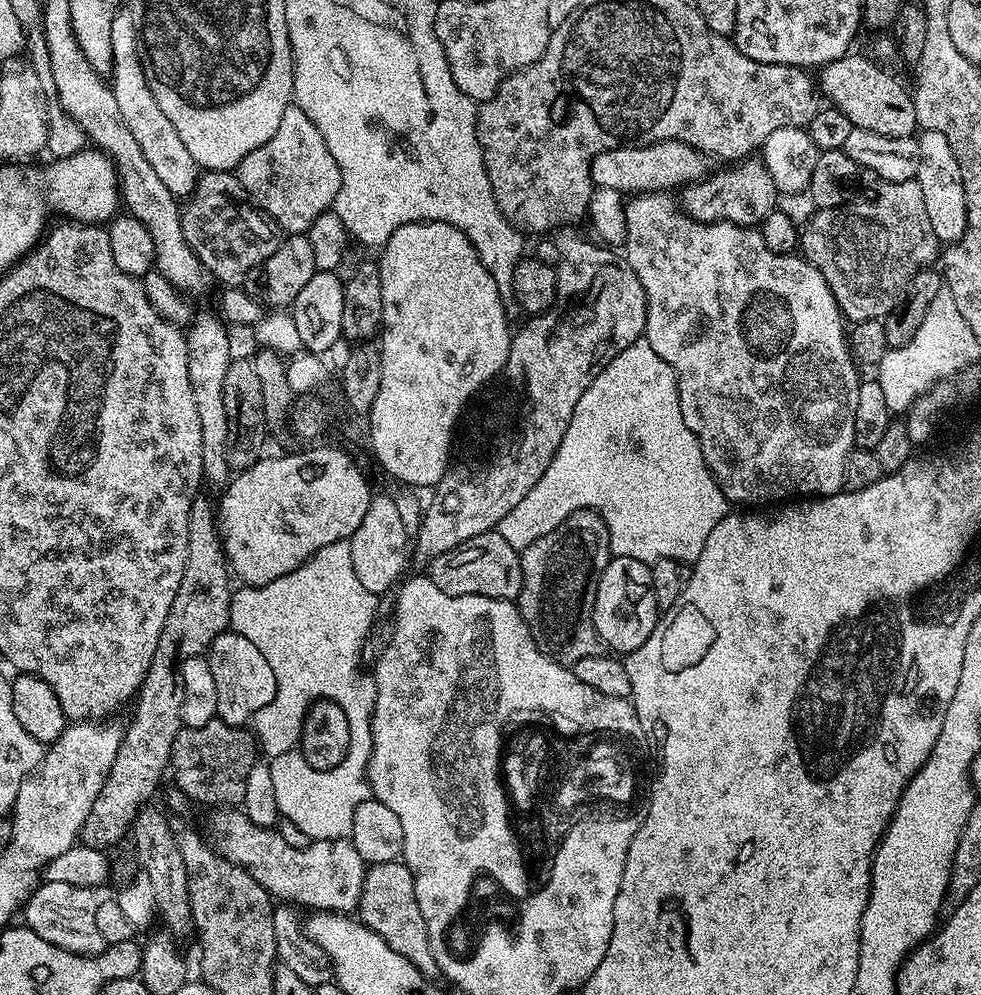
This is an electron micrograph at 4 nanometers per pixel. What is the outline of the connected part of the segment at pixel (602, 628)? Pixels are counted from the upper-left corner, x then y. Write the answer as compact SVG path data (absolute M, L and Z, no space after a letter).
M612 556L596 587L592 617L596 633L607 647L609 644L613 648L609 648L613 653L627 654L638 650L656 629L658 619L651 567L643 560Z

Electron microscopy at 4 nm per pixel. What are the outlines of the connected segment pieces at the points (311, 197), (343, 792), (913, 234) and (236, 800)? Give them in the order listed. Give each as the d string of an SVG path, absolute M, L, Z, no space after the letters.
M289 106L286 114L282 114L282 122L278 122L274 138L270 138L270 142L262 142L258 150L250 150L250 154L246 154L246 158L242 158L242 162L236 165L234 172L240 177L245 197L284 234L307 233L308 228L314 226L314 218L318 218L318 214L329 211L335 205L342 182L338 162L334 162L334 154L322 138L318 126L314 126L314 122L304 116L302 109L295 106Z
M360 676L357 680L348 678L343 681L344 688L352 692L350 704L350 746L346 758L338 766L325 772L317 772L306 762L299 751L278 754L267 761L270 778L274 785L274 798L283 819L294 822L302 834L314 840L347 840L352 835L354 810L369 799L368 763L372 753L372 715L376 701L375 679Z
M914 179L888 184L885 189L873 200L864 200L861 204L845 202L839 208L813 211L808 225L805 228L803 225L800 232L798 248L803 259L813 264L826 278L836 304L848 322L883 320L890 315L908 291L910 278L929 267L942 248L941 241L937 240L934 229L930 227L930 217L926 215L926 202L922 198L920 184Z
M220 720L206 722L206 726L183 727L178 738L174 738L170 776L173 776L175 787L184 793L189 801L197 800L200 804L216 804L212 806L243 805L246 794L246 778L250 778L250 770L258 762L258 745L255 735L247 727L231 728Z

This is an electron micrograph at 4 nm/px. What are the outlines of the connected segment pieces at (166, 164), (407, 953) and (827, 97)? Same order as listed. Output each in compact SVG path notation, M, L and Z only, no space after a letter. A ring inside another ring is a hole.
M121 10L116 13L110 30L110 46L112 47L110 87L114 94L114 102L118 102L118 114L122 122L126 122L130 134L134 134L134 139L138 141L138 146L142 146L146 162L154 166L154 174L162 178L166 190L170 190L177 198L191 197L202 169L194 162L194 158L190 158L190 150L182 146L182 138L178 138L178 130L174 130L170 118L162 114L162 106L154 102L154 94L146 82L142 48L138 43L136 21L132 19L131 11Z
M400 860L373 864L365 871L358 919L374 934L381 936L402 958L414 962L422 975L429 978L437 975L436 959L430 950L430 938L422 910L418 910L418 898L414 898L414 878L408 867ZM435 974L435 975L434 975Z
M849 54L823 65L818 75L818 88L823 99L846 114L853 128L874 130L874 134L887 136L912 136L918 125L911 91L907 87L904 89L886 69L875 64L875 59L872 60Z

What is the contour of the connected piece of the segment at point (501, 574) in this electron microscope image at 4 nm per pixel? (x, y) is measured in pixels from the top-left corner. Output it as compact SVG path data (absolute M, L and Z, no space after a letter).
M499 530L478 534L473 540L452 548L441 556L435 556L426 569L426 575L442 590L451 596L485 596L499 600L515 601L522 590L522 566L520 552Z

